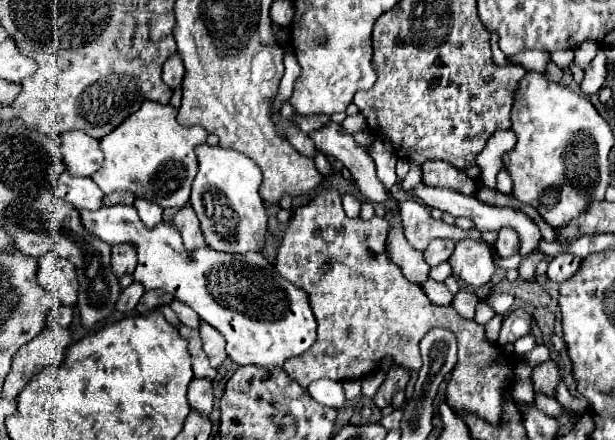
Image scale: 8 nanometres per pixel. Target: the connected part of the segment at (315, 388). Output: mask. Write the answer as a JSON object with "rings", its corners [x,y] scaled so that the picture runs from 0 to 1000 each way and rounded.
{"rings":[[[530,859],[514,864],[501,877],[501,891],[517,918],[527,918],[527,923],[537,923],[537,927],[546,927],[546,932],[563,918],[556,873],[543,868],[543,864],[530,864]]]}

